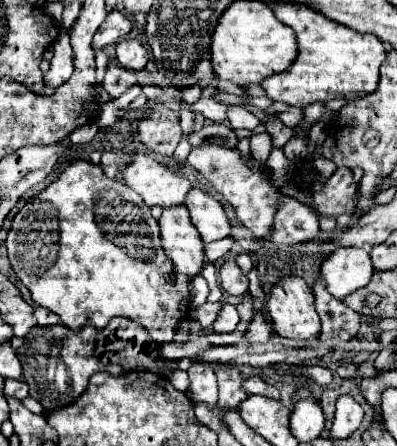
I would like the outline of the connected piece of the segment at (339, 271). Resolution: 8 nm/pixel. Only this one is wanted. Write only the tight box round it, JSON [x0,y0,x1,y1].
[320,247,372,299]

